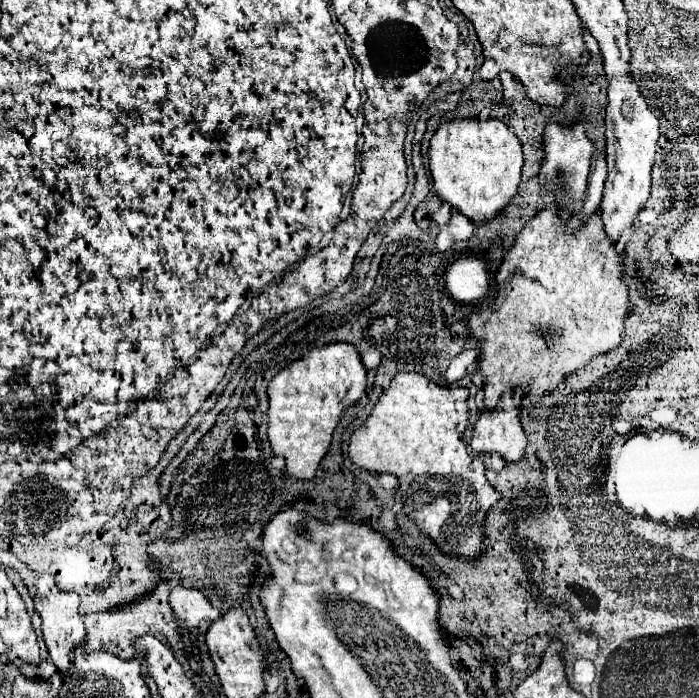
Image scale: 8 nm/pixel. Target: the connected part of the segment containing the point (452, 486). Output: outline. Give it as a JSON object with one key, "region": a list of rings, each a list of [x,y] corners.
{"region":[[[398,372],[390,386],[382,392],[374,404],[372,414],[350,436],[350,458],[358,466],[370,472],[388,472],[400,480],[400,496],[404,500],[404,512],[428,534],[446,554],[460,554],[474,558],[482,552],[482,524],[490,506],[500,500],[500,494],[488,484],[484,476],[484,462],[470,454],[464,442],[464,428],[468,424],[468,388],[466,386],[440,386],[430,382],[428,376],[418,372]]]}

